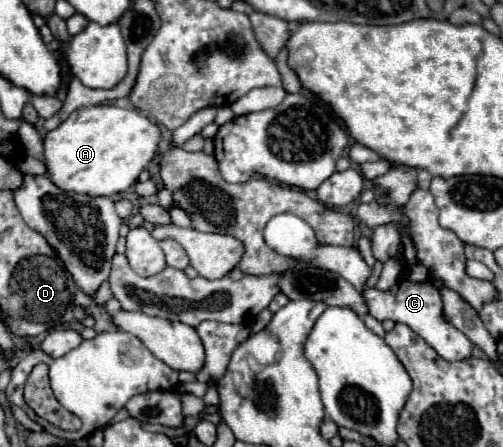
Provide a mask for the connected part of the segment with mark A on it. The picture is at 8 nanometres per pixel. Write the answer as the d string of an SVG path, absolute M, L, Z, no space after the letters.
M94 105L74 111L62 125L44 137L48 177L62 191L90 197L110 197L130 189L158 151L160 129L136 109Z

